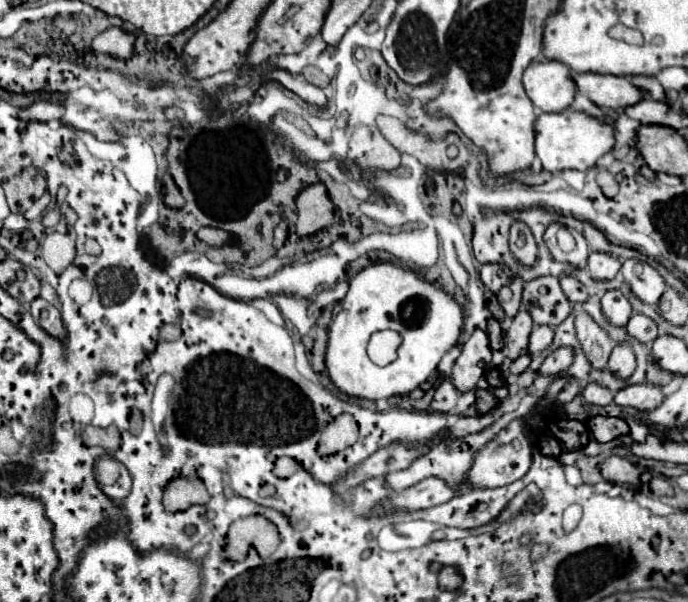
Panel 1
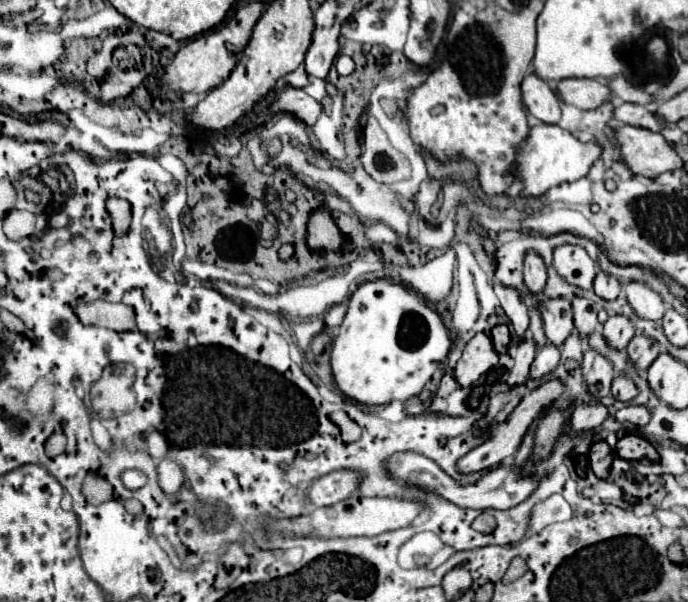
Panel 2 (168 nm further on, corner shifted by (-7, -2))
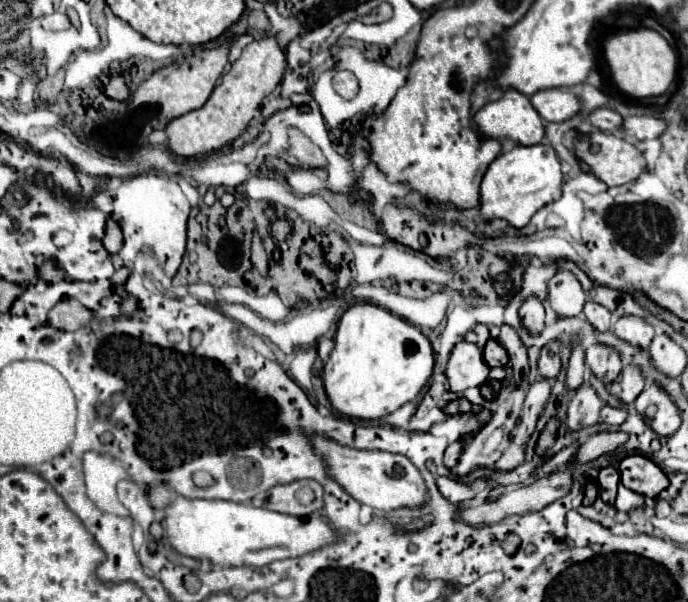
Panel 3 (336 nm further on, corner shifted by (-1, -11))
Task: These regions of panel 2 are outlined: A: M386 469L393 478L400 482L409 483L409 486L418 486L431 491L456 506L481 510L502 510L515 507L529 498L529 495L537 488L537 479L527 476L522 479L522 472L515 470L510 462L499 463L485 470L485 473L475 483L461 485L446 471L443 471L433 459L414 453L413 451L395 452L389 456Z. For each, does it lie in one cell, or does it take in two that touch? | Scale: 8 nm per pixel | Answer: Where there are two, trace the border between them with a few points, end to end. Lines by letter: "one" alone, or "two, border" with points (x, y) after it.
A: one

